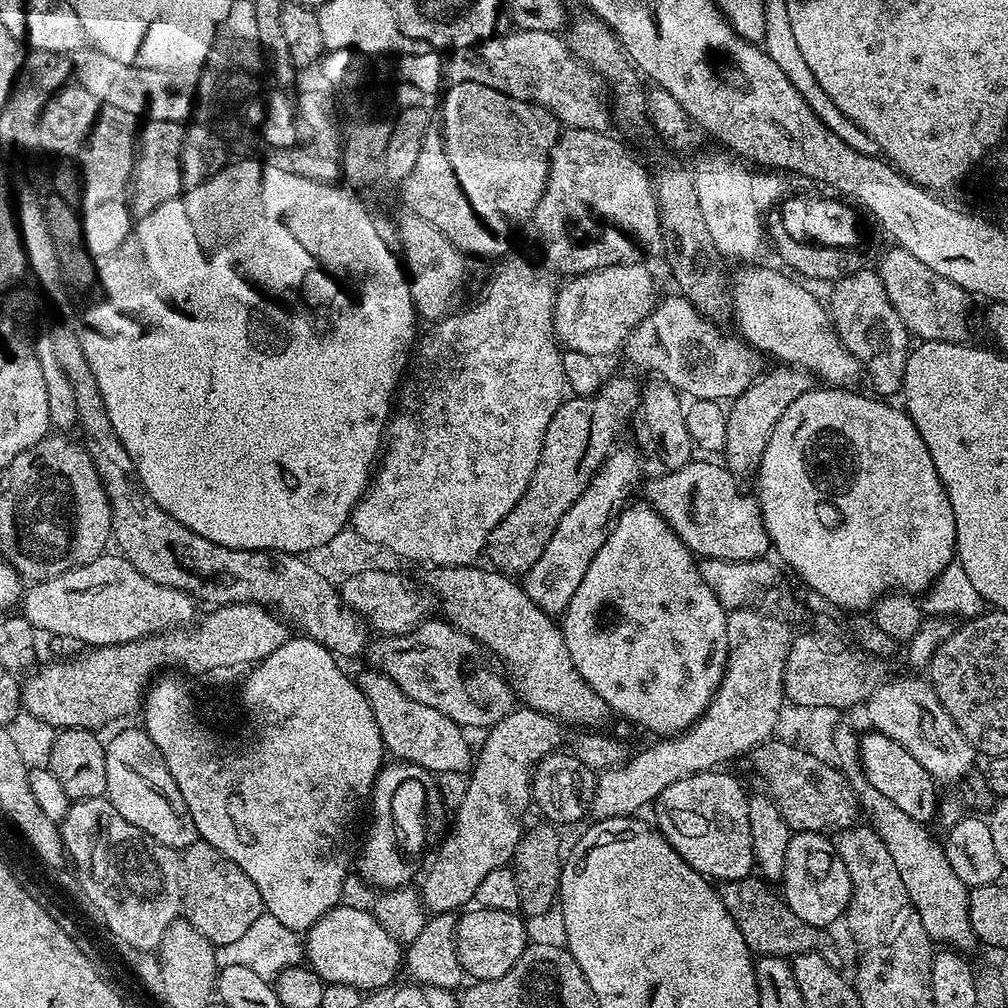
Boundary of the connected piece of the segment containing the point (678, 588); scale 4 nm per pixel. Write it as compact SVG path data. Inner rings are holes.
M637 502L633 508L627 508L625 507L619 513L620 525L616 529L613 527L605 535L604 544L590 562L578 590L574 590L574 598L570 598L567 608L562 613L562 627L566 646L570 649L570 658L574 658L574 666L578 670L578 674L608 703L609 709L615 715L617 712L618 715L625 716L626 719L633 720L634 723L641 724L642 727L649 728L652 732L657 732L657 737L671 738L688 731L703 716L704 711L715 698L716 691L720 688L724 672L728 669L728 612L718 602L714 590L710 590L710 586L706 586L693 553L689 552L688 547L676 537L672 527L643 502ZM605 602L616 604L616 608L620 608L622 619L617 624L605 626L596 617L596 612L600 612L600 608Z

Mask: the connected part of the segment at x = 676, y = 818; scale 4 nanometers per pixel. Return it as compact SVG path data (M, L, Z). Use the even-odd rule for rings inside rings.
M713 770L710 772L700 772L697 776L690 778L682 778L682 782L674 782L670 786L666 786L666 790L662 790L662 794L656 797L654 801L654 809L656 808L656 820L654 819L655 827L658 829L661 836L665 836L670 842L672 848L678 855L687 862L697 873L702 876L707 876L709 879L718 882L725 880L740 880L744 876L749 875L754 868L755 860L753 858L753 843L750 840L750 814L748 813L748 797L749 793L744 792L744 788L731 776L730 773L724 772L728 770Z

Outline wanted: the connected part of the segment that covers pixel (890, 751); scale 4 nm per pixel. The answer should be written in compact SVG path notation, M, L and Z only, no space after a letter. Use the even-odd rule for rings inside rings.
M868 730L868 733L860 736L860 759L862 771L874 786L874 790L878 790L878 794L890 798L890 802L894 802L894 806L898 806L898 810L903 810L905 814L910 814L910 818L921 822L931 821L931 816L933 819L937 815L937 781L901 744L878 731Z

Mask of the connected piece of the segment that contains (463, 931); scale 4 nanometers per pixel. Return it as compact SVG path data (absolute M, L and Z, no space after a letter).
M479 906L468 911L456 922L456 945L460 964L473 981L502 978L502 974L509 972L514 962L522 958L530 943L528 932L524 929L525 917L515 912L490 910Z

